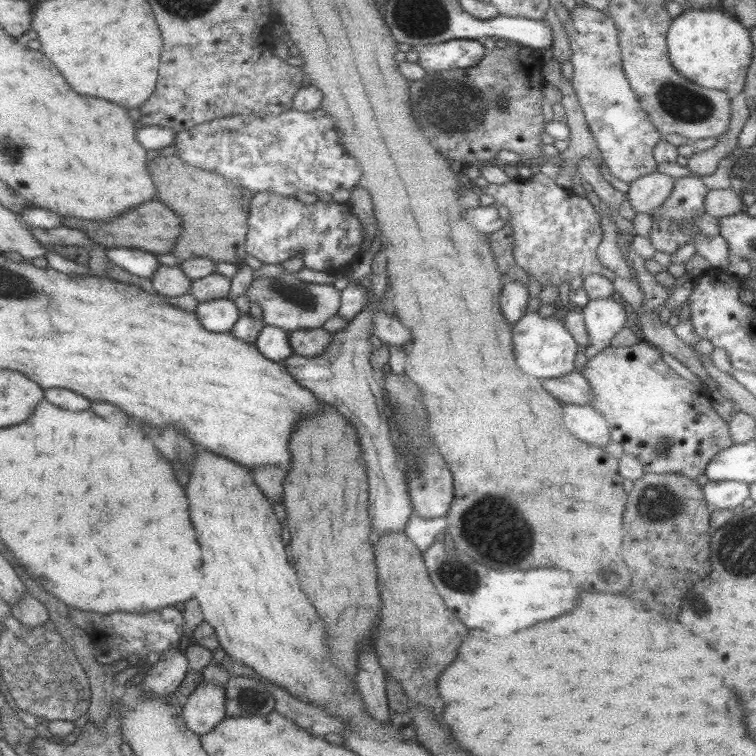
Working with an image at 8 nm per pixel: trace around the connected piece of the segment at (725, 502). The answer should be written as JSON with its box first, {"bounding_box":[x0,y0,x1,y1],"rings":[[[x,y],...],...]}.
{"bounding_box":[702,480,749,510],"rings":[[[733,480],[707,481],[702,490],[709,510],[732,510],[749,497],[748,483]]]}

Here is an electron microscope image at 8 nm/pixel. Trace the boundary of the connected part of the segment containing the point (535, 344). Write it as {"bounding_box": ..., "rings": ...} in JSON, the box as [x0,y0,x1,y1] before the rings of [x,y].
{"bounding_box":[511,311,580,379],"rings":[[[537,311],[526,312],[512,326],[511,346],[519,368],[528,375],[539,379],[569,374],[575,366],[573,356],[580,349],[563,326],[561,319],[556,319],[553,315],[539,317]]]}

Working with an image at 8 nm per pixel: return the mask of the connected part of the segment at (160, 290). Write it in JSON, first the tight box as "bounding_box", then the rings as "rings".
{"bounding_box":[146,265,191,298],"rings":[[[159,265],[146,286],[159,296],[174,298],[187,294],[191,281],[178,266]]]}

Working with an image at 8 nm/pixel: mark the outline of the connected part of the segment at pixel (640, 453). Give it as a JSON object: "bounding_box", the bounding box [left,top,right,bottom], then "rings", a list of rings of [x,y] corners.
{"bounding_box":[580,340,732,480],"rings":[[[641,340],[637,344],[632,344],[631,346],[605,347],[602,351],[599,351],[597,354],[594,354],[591,358],[586,360],[586,365],[580,369],[580,373],[587,381],[590,388],[588,405],[607,421],[607,426],[610,430],[610,442],[621,443],[623,446],[622,452],[636,458],[643,464],[642,469],[644,473],[671,474],[673,472],[684,476],[685,478],[694,480],[699,474],[702,474],[705,465],[714,454],[717,454],[720,450],[732,445],[727,423],[723,421],[717,413],[715,413],[715,410],[711,405],[709,405],[710,390],[708,387],[703,382],[698,382],[697,384],[687,382],[676,372],[673,372],[673,370],[663,362],[661,350],[647,341]]]}

